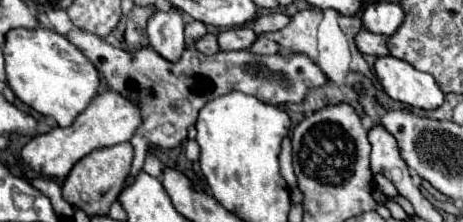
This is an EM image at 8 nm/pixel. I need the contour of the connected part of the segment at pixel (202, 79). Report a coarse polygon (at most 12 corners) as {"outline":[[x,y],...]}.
{"outline":[[100,36],[66,38],[142,108],[130,184],[152,144],[186,140],[206,102],[238,90],[300,104],[328,76],[306,54],[168,62]]}

